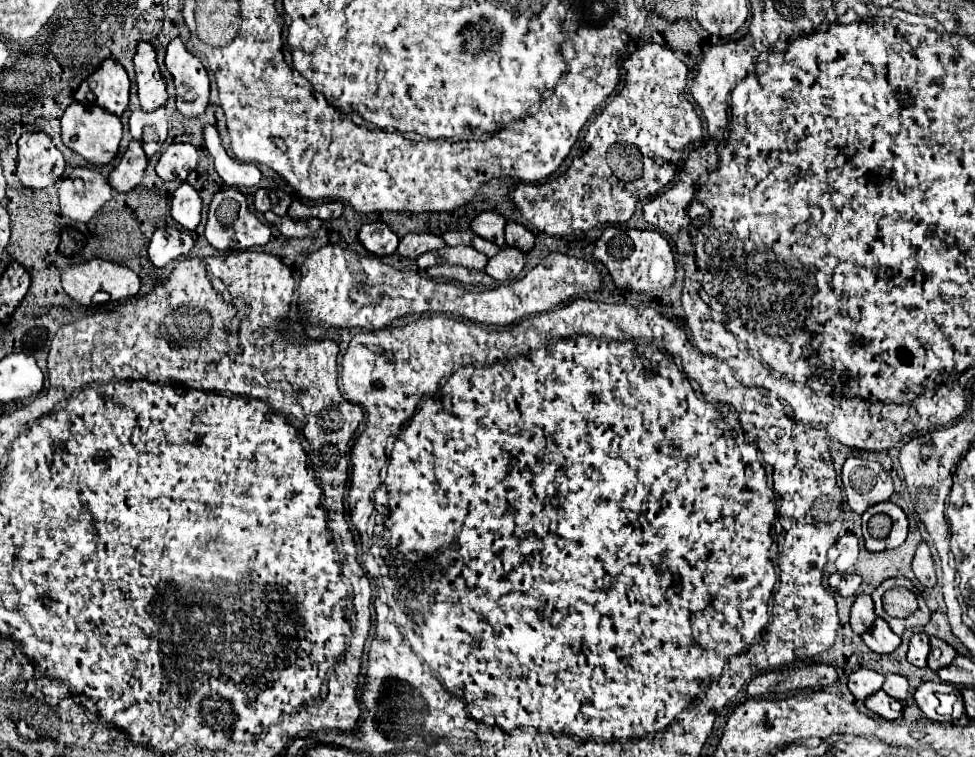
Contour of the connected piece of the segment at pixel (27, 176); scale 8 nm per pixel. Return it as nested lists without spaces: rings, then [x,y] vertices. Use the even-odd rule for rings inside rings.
[[[43,131],[23,133],[17,145],[19,145],[17,175],[23,181],[23,185],[35,189],[47,187],[61,177],[65,169],[65,159],[47,133]]]

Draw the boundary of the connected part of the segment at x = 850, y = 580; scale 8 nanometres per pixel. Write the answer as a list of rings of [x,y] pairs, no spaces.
[[[833,573],[829,577],[829,587],[833,593],[839,593],[841,597],[851,597],[857,593],[861,585],[859,575],[843,575],[843,573]]]

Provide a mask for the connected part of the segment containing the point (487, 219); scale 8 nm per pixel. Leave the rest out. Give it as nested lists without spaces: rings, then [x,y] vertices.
[[[483,211],[483,213],[479,213],[479,215],[473,219],[471,229],[473,229],[479,237],[483,237],[483,239],[487,239],[487,241],[493,241],[495,245],[503,247],[503,245],[505,245],[505,237],[503,237],[503,233],[505,233],[505,223],[507,223],[507,219],[505,219],[501,213],[497,213],[497,211]]]

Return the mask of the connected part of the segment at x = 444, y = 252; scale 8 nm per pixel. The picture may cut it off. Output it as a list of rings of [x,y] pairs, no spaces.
[[[459,245],[459,247],[443,247],[439,251],[427,251],[423,255],[417,257],[417,265],[421,269],[427,269],[431,265],[443,265],[443,263],[451,263],[451,265],[463,265],[467,269],[485,269],[487,265],[487,257],[483,253],[479,253],[473,247],[467,245]]]

